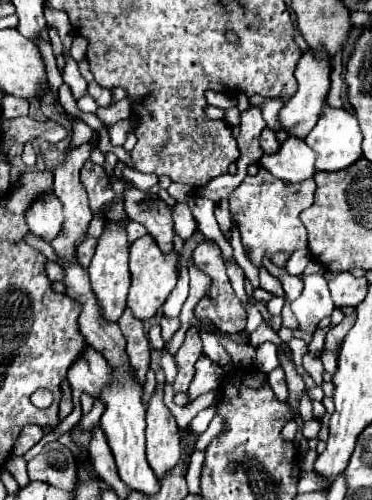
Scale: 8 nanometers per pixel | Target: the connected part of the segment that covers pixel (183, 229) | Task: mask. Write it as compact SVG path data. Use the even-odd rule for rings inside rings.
M178 202L174 208L172 208L172 214L174 214L174 230L180 234L180 238L188 240L194 230L196 230L196 222L194 222L194 216L188 208L186 202Z

